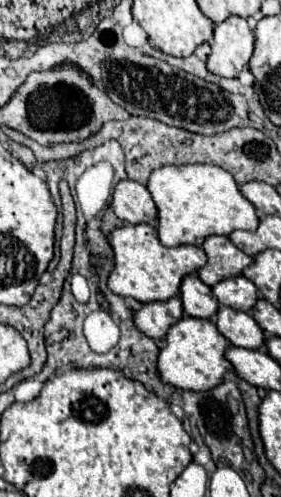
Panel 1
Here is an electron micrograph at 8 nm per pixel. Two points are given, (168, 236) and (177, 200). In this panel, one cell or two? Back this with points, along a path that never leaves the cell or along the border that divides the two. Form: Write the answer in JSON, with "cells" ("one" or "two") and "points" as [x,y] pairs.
{"cells":"one","points":[[172,218]]}

